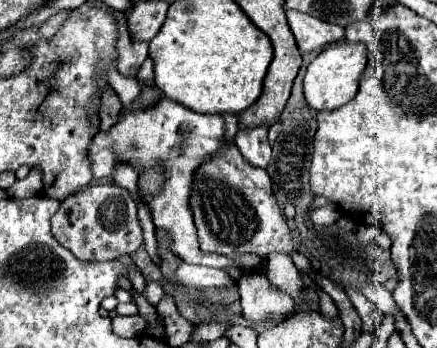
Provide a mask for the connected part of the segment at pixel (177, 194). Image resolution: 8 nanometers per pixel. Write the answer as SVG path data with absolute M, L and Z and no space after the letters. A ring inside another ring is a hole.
M164 98L164 102L160 100L156 106L148 110L124 114L124 118L120 118L110 132L98 132L88 146L88 160L92 164L92 174L96 180L110 178L112 166L118 160L130 162L138 172L148 170L162 162L166 172L164 192L160 196L154 196L150 200L150 206L156 228L168 232L172 238L170 248L188 264L213 268L234 266L247 273L266 274L266 260L254 254L245 253L238 260L232 260L217 253L204 253L196 242L196 226L188 208L192 172L200 164L200 160L212 156L220 148L222 136L224 136L224 118L220 114L198 114L184 108L178 102Z

